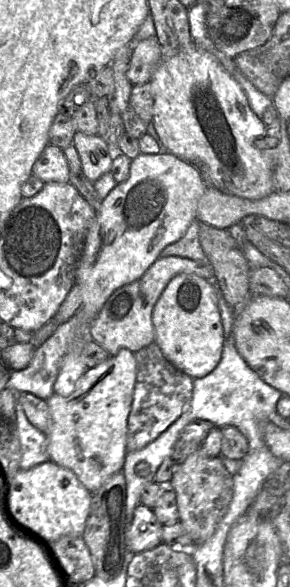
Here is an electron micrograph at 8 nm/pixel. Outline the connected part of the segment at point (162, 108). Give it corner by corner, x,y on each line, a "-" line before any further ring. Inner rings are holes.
192,40
189,45
185,45
175,55
163,58
153,71
149,83
151,86
151,94
153,96
152,122
166,152
169,152
177,158
191,163
197,167
202,174
205,185
206,183
209,183
212,187
223,193
249,200
259,200
274,192
272,182
273,152
267,149
265,141
267,127
263,124
262,120
251,110
247,97
238,82
235,81
225,71
225,69
212,54
199,48

